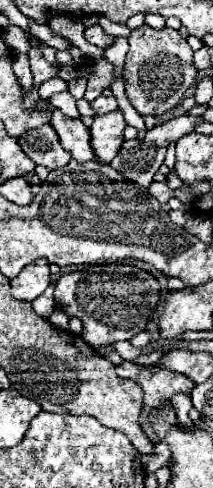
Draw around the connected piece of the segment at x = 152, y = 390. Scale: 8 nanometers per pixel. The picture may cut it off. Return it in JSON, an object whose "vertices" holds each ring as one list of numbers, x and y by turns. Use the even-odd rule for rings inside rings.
{"vertices":[[132,361,116,365,116,373,124,379,132,379,144,389,144,405,156,405,156,401,170,401,174,393,190,393,194,381,182,373,170,369,152,369]]}

